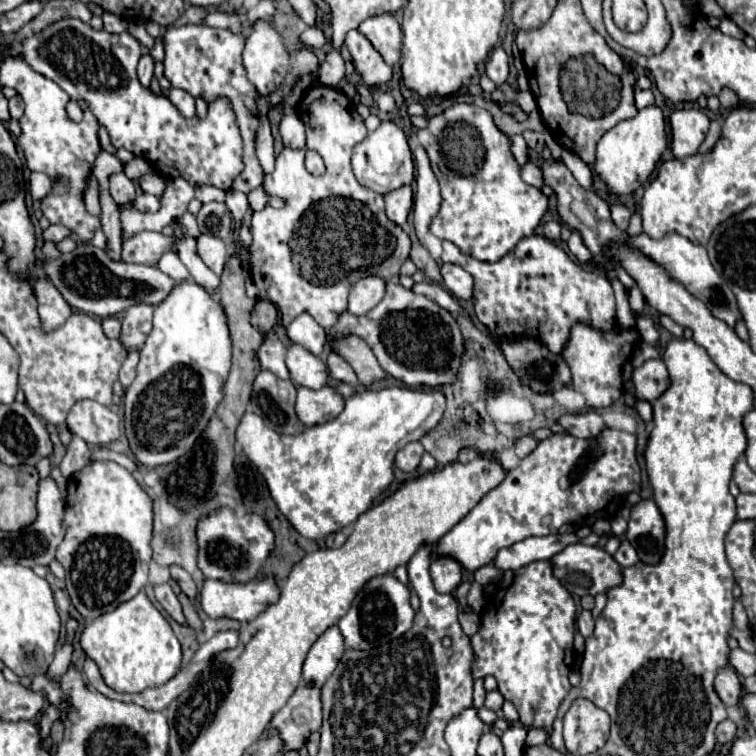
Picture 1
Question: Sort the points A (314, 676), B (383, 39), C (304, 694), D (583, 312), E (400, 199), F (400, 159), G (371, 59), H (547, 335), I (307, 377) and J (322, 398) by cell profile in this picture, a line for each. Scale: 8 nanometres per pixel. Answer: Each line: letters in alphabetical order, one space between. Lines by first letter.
A
B
C
D H
E
F
G
I
J

